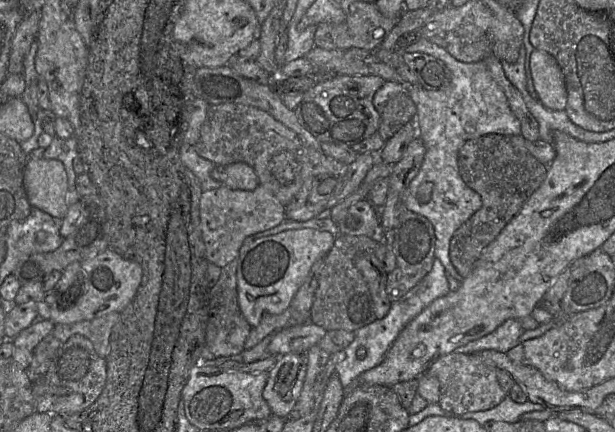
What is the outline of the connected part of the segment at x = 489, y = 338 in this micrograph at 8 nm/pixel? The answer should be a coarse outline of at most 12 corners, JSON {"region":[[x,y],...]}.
{"region":[[508,319],[491,333],[457,348],[465,354],[506,353],[519,343],[520,320]]}

